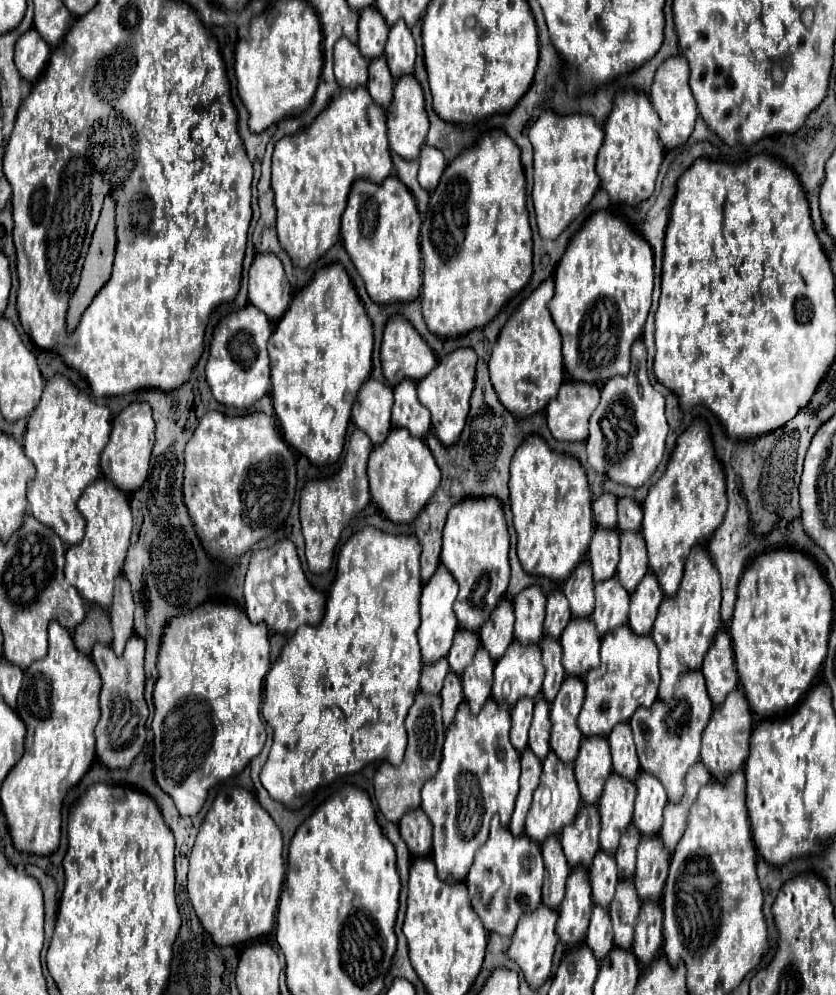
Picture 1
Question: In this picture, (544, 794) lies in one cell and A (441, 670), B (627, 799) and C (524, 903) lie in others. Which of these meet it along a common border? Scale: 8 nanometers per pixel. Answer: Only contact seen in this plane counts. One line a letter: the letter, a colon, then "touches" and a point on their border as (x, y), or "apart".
A: apart
B: apart
C: touches (530, 840)

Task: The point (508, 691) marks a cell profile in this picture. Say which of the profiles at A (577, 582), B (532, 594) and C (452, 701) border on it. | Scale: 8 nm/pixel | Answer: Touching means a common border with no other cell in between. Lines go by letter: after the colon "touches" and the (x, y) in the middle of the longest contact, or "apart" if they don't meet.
A: apart
B: touches (524, 644)
C: apart

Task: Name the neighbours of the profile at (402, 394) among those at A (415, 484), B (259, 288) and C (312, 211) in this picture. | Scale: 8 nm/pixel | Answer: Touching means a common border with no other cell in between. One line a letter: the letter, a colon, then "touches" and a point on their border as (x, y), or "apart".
A: touches (409, 432)
B: apart
C: apart

